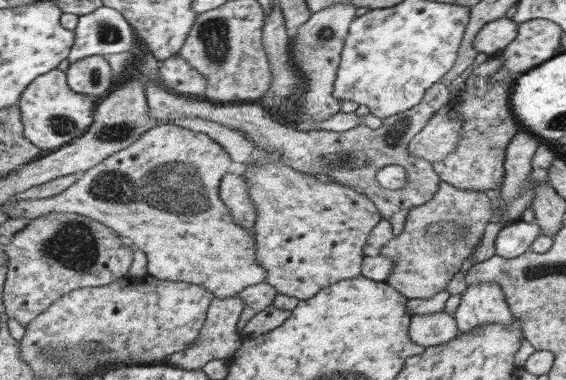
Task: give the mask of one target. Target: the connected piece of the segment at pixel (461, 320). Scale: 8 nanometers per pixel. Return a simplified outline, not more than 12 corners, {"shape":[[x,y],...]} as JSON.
{"shape":[[497,283],[466,287],[451,315],[460,333],[512,319]]}

